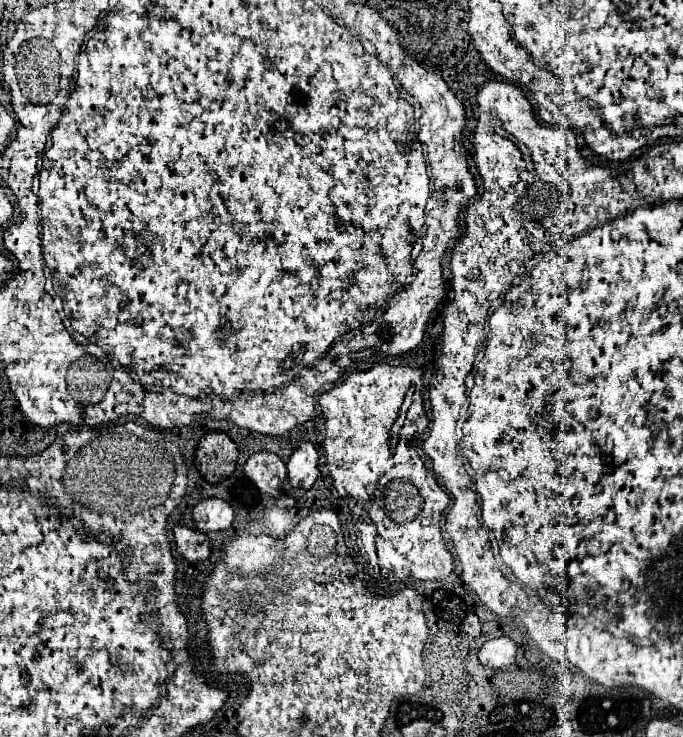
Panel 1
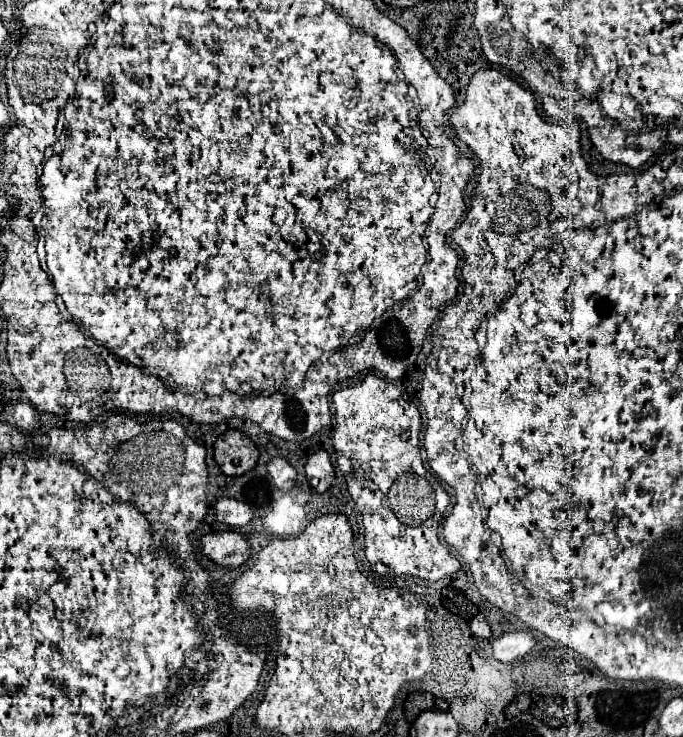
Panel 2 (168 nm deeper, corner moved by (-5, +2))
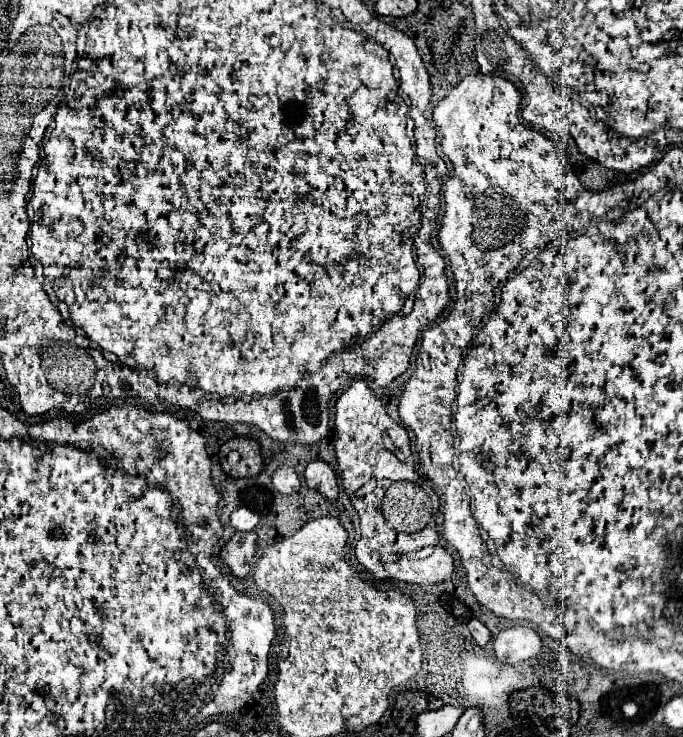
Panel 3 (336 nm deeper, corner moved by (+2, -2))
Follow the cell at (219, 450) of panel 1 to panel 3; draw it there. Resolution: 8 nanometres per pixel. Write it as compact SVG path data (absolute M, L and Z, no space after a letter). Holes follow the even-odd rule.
M231 438L229 442L225 442L219 450L219 460L221 460L221 468L225 474L229 474L231 478L245 478L245 476L257 476L263 470L263 458L261 458L261 446L259 442L251 440L251 438ZM231 450L239 450L241 452L241 462L239 466L229 466L225 462L227 454Z

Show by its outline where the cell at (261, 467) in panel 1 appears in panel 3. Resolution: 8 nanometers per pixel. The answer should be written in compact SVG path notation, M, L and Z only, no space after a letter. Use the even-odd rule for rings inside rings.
M281 466L273 472L273 486L281 492L281 494L293 494L299 490L299 476L287 468L287 466Z

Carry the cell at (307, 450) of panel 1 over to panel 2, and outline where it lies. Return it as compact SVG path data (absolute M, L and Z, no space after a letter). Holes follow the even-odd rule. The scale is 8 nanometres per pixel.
M318 450L306 464L306 476L316 492L326 492L334 480L334 466L324 450Z

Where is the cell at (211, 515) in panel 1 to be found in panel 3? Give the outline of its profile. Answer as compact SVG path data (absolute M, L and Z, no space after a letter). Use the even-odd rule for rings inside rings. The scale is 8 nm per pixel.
M245 506L235 508L233 514L231 514L231 526L239 532L253 530L257 526L257 522L259 522L259 516L255 512L251 512L249 508L245 508Z

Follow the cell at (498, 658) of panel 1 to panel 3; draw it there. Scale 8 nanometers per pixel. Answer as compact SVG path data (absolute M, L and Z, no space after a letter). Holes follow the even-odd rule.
M529 626L505 628L493 640L493 650L499 660L517 664L535 658L541 651L541 638Z

